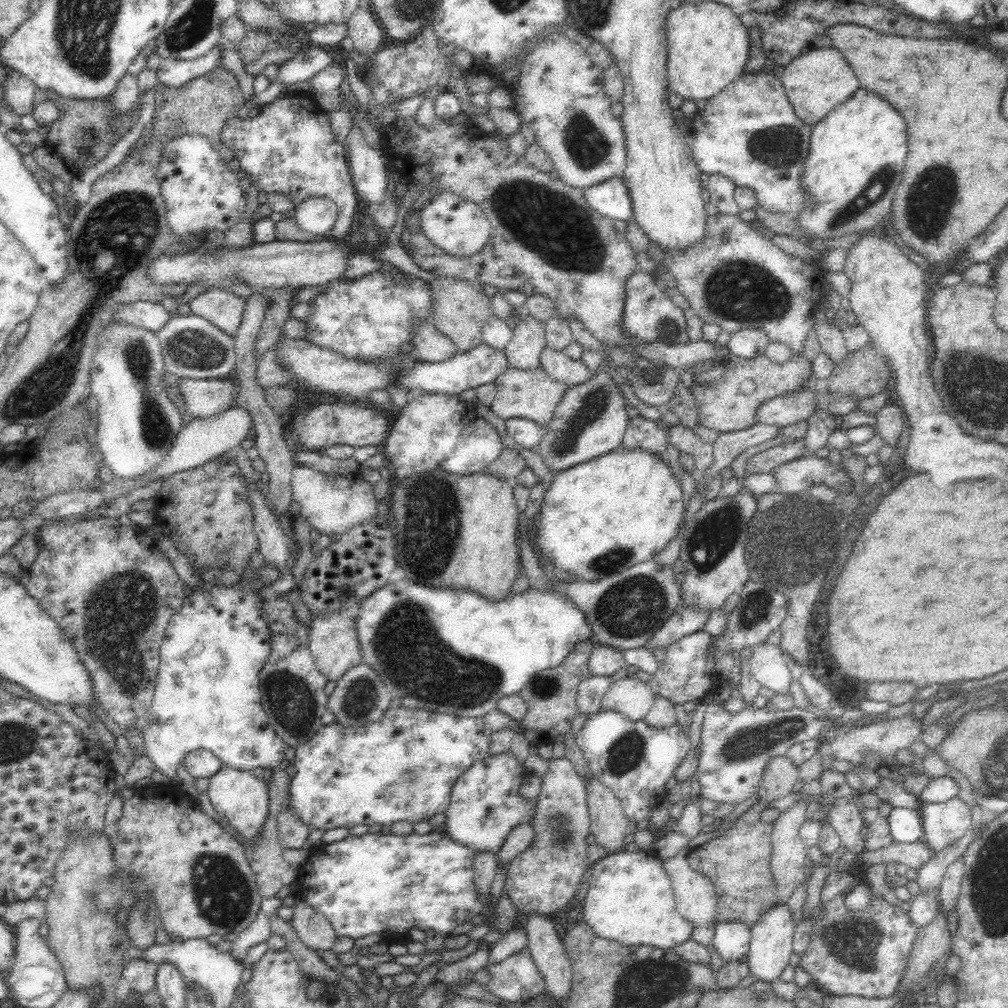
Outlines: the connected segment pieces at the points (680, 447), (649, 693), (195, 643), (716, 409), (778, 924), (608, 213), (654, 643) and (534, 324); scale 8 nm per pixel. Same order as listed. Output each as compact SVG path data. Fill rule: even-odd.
M682 424L669 425L667 443L677 449L680 453L690 453L696 462L696 473L702 472L708 463L712 462L712 445L704 442L702 438L694 434L692 430Z
M629 675L613 681L601 705L602 710L614 710L630 721L642 721L654 704L654 688L638 677Z
M246 564L242 579L239 583L224 586L213 586L209 583L204 583L200 590L193 590L193 595L185 600L183 607L178 614L174 615L170 624L166 627L165 638L160 645L159 656L161 662L159 664L159 672L157 674L157 684L155 686L155 695L153 703L149 710L149 723L146 729L143 730L144 744L146 744L145 753L150 757L156 770L162 772L162 775L168 779L175 780L177 775L177 767L180 762L185 760L185 757L193 751L205 749L211 751L216 756L222 765L234 767L240 770L251 771L255 768L278 768L280 763L285 760L288 744L278 737L278 733L269 723L268 715L264 712L261 704L261 698L258 686L258 670L268 658L270 650L270 633L268 633L268 625L264 621L264 617L260 615L260 599L258 599L258 590L250 589L246 578L250 576L252 566Z
M731 355L724 364L724 374L709 387L692 385L691 394L698 405L699 424L720 433L742 430L754 425L756 410L769 399L785 393L798 391L806 376L812 374L812 363L806 357L791 357L783 363L772 363L765 355L753 359L743 359Z
M786 902L774 903L764 914L760 915L751 928L751 941L747 954L750 974L756 976L758 980L769 983L778 979L793 953L792 936L795 928L792 911Z
M610 177L583 191L588 204L603 217L624 222L632 220L632 201L623 177Z
M679 606L644 647L652 654L658 649L665 649L680 638L698 632L708 620L710 613L710 611Z
M525 315L526 320L514 328L510 343L503 350L508 367L522 371L538 368L540 352L547 346L545 324Z

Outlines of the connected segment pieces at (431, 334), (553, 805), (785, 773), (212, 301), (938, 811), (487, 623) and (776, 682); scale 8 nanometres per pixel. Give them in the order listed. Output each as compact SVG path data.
M422 324L414 332L414 358L439 363L448 361L457 353L456 346L441 334L433 324Z
M565 757L552 760L543 776L536 798L535 814L529 821L534 829L532 844L522 850L506 868L505 890L517 910L550 914L567 909L581 886L585 870L590 866L586 838L591 834L586 786L576 768Z
M786 756L772 758L772 762L768 762L768 768L764 770L764 780L760 784L760 792L758 793L761 802L766 805L773 803L775 800L784 798L793 793L795 785L800 782L799 769Z
M209 290L190 300L189 307L192 314L206 318L216 329L234 338L242 321L245 302L230 291Z
M957 796L940 804L921 802L923 842L935 853L953 845L972 828L971 811Z
M403 579L395 584L384 585L376 589L370 596L362 599L355 616L363 662L379 673L387 689L395 698L401 699L400 704L402 706L424 708L424 710L432 710L432 712L455 714L468 718L480 718L496 709L499 698L520 692L533 676L540 671L558 666L578 642L588 641L592 636L592 629L586 623L584 613L580 609L576 609L576 605L570 599L560 595L556 590L550 592L530 588L528 592L523 594L508 596L508 598L499 601L488 601L488 599L480 597L480 594L468 592L468 590L430 588L430 586L420 586L418 583Z
M774 639L766 640L752 648L748 661L752 676L760 686L768 688L775 695L788 692L792 678L786 658Z

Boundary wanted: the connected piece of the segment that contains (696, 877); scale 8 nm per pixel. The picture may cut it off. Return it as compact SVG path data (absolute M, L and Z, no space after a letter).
M684 845L683 849L676 856L662 860L663 867L667 870L672 880L675 907L682 918L692 923L692 928L698 928L699 926L708 927L710 925L716 926L717 898L714 886L708 878L688 867L688 859L686 859L686 856L690 851L691 849Z

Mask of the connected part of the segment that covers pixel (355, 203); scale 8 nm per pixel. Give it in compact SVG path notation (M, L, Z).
M288 93L265 104L255 117L228 119L221 139L234 151L237 168L243 176L256 180L259 191L280 192L295 205L315 196L332 199L337 204L339 216L329 236L344 241L346 234L355 227L360 198L348 170L344 143L336 141L332 125L323 109L308 95Z

